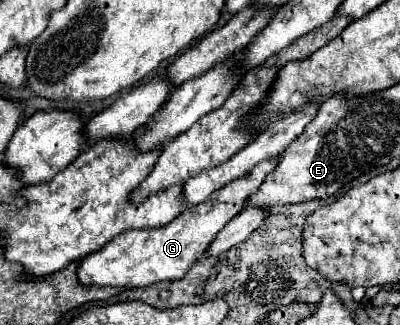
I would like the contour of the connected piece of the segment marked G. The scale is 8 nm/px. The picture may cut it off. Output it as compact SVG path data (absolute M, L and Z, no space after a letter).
M267 159L265 163L257 163L249 175L235 179L215 191L205 203L197 203L197 207L189 207L177 219L159 229L149 231L125 231L113 237L103 249L87 255L79 265L79 281L83 285L115 285L115 287L149 287L159 281L175 281L181 279L187 269L205 255L205 247L215 239L217 231L229 223L235 215L243 211L247 199L259 189L265 177L277 167L277 159Z

